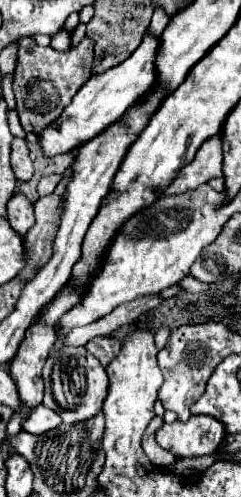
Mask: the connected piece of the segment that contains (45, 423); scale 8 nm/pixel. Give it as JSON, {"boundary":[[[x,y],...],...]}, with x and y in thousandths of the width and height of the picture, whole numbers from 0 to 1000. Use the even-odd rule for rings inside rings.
{"boundary":[[[174,813],[174,817],[149,817],[149,825],[124,825],[124,837],[100,845],[91,865],[124,869],[124,873],[183,873],[183,869],[249,857],[249,849],[257,849],[249,837]]]}

